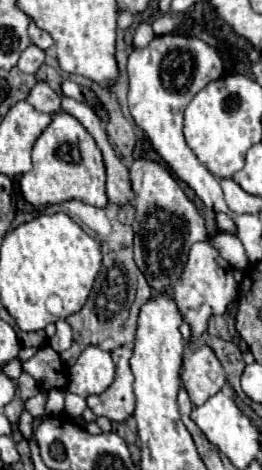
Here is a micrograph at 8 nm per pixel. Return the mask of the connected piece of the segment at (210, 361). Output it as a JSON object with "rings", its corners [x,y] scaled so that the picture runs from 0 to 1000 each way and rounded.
{"rings":[[[771,734],[702,760],[687,802],[740,862],[771,862],[863,815],[855,785],[794,734]]]}

